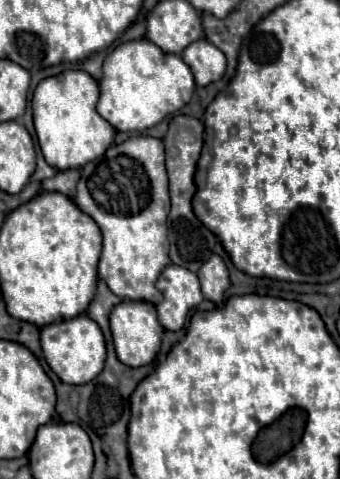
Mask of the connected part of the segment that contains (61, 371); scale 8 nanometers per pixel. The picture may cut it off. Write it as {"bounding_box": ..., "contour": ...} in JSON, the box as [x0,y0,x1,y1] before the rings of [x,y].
{"bounding_box":[41,315,105,385],"contour":[[[79,315],[77,319],[53,323],[49,327],[41,327],[41,349],[47,365],[53,373],[69,385],[85,385],[93,381],[105,363],[105,339],[99,325],[87,315]]]}

